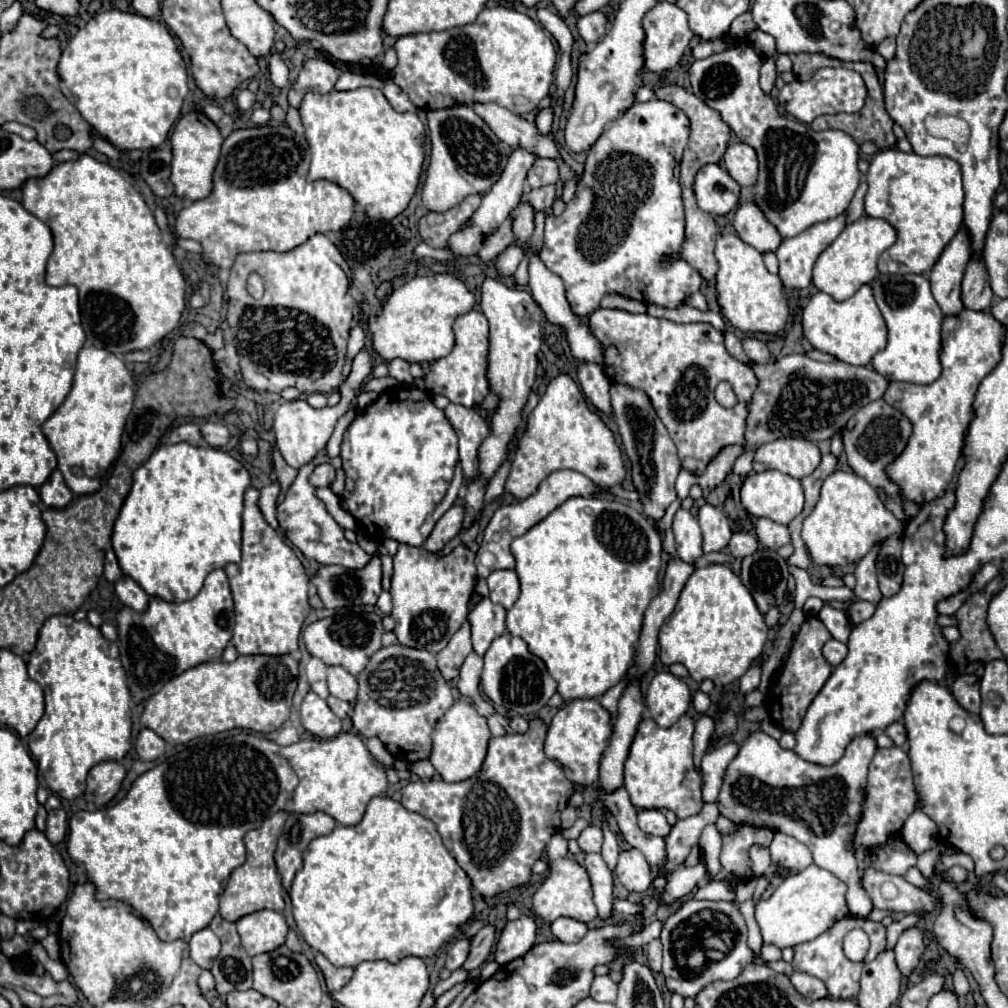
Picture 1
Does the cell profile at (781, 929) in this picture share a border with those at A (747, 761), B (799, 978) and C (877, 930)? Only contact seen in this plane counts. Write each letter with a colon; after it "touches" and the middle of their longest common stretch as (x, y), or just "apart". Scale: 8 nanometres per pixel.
A: touches (838, 879)
B: apart
C: touches (822, 932)

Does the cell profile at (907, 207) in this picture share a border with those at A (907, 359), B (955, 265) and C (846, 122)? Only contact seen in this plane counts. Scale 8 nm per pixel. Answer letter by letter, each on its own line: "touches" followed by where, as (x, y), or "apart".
A: touches (903, 273)
B: touches (943, 249)
C: touches (887, 148)

